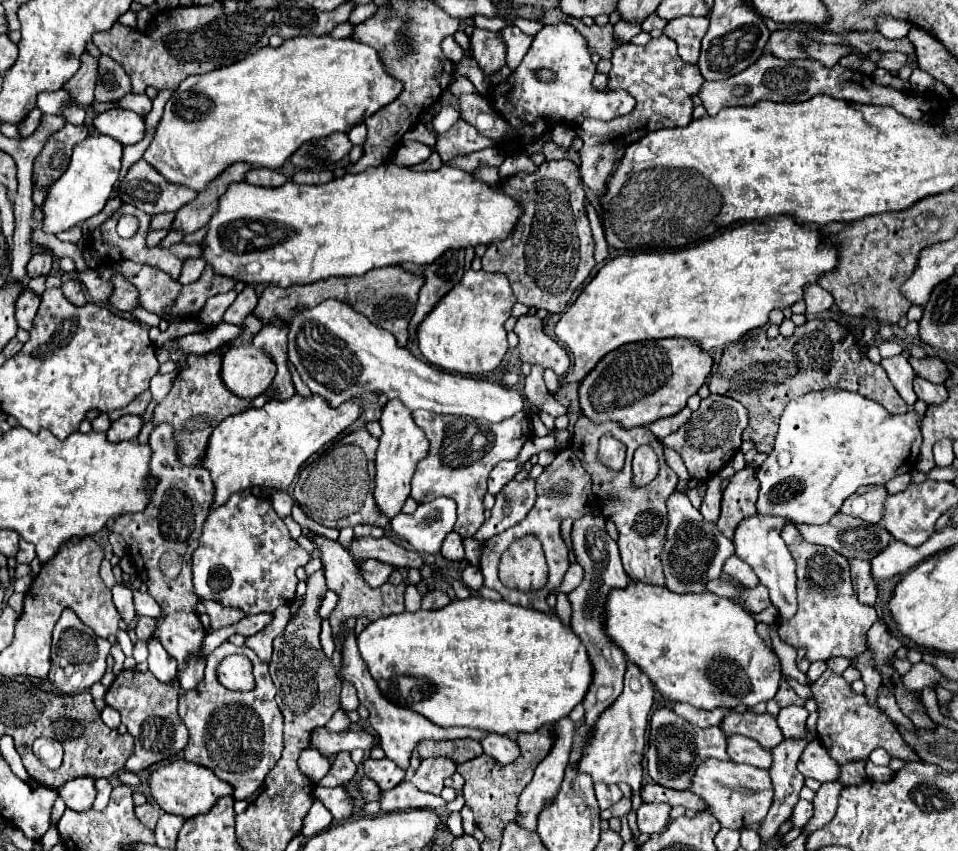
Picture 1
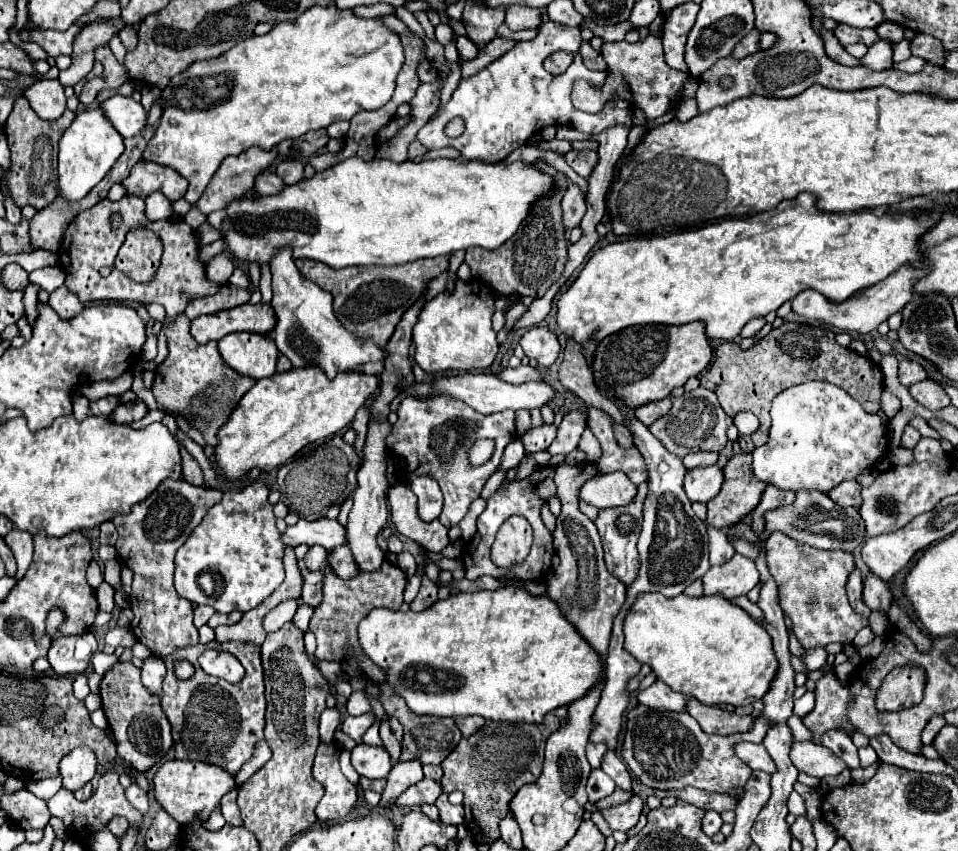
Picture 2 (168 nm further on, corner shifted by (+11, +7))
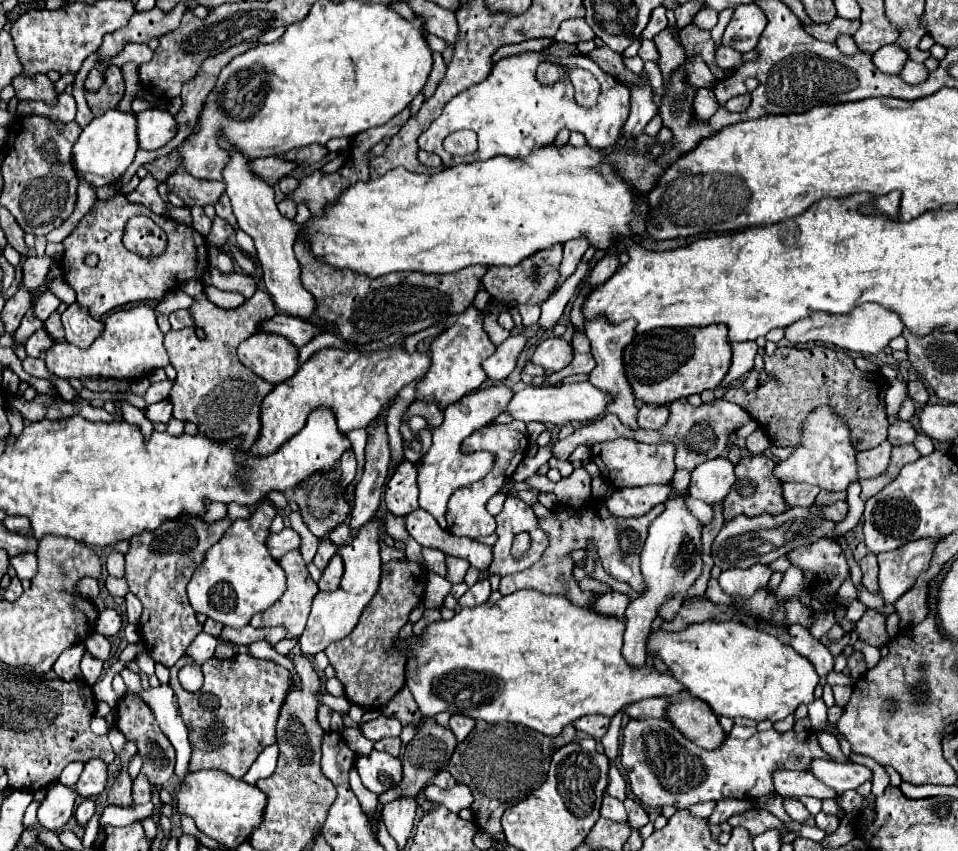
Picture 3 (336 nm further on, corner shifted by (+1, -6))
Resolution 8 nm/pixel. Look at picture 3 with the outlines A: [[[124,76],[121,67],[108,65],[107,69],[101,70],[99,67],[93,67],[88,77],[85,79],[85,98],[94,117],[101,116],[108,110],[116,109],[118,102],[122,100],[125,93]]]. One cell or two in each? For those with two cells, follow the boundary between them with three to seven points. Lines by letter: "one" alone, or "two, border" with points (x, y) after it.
A: two, border (104, 70), (104, 81), (101, 86), (94, 92), (85, 93)

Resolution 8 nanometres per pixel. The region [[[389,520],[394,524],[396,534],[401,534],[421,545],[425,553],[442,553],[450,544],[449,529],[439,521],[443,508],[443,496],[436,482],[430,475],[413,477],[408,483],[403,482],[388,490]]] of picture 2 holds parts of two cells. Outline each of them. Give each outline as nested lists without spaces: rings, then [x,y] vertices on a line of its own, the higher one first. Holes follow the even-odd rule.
[[[424,474],[413,477],[408,484],[417,497],[419,517],[426,522],[439,518],[443,508],[443,496],[436,479]]]
[[[403,482],[388,490],[389,520],[394,524],[396,534],[401,534],[421,545],[425,553],[442,553],[450,544],[449,529],[439,518],[426,522],[419,517],[417,497]]]

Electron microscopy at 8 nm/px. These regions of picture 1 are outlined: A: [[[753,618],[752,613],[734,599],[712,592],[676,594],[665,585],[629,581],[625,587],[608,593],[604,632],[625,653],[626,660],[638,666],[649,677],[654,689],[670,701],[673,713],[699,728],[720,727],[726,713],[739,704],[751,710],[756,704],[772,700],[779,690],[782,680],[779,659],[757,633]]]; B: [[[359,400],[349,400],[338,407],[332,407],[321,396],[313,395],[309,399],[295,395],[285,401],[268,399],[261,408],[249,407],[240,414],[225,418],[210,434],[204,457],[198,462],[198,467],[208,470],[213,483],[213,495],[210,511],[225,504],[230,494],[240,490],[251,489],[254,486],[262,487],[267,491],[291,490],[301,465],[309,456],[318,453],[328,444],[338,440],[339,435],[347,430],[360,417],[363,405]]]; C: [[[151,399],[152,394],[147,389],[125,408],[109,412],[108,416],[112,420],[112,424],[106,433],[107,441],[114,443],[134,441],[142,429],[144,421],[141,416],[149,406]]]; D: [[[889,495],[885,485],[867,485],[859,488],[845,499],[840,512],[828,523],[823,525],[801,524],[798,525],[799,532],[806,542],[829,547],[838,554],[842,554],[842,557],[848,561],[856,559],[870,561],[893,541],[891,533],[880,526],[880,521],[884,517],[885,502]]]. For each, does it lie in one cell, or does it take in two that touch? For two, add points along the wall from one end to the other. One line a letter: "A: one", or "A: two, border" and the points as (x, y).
A: two, border (671, 704), (680, 701), (704, 709), (721, 707), (726, 712)
B: one
C: two, border (140, 416), (128, 414), (112, 421)
D: two, border (840, 512), (853, 515), (871, 523), (879, 523)

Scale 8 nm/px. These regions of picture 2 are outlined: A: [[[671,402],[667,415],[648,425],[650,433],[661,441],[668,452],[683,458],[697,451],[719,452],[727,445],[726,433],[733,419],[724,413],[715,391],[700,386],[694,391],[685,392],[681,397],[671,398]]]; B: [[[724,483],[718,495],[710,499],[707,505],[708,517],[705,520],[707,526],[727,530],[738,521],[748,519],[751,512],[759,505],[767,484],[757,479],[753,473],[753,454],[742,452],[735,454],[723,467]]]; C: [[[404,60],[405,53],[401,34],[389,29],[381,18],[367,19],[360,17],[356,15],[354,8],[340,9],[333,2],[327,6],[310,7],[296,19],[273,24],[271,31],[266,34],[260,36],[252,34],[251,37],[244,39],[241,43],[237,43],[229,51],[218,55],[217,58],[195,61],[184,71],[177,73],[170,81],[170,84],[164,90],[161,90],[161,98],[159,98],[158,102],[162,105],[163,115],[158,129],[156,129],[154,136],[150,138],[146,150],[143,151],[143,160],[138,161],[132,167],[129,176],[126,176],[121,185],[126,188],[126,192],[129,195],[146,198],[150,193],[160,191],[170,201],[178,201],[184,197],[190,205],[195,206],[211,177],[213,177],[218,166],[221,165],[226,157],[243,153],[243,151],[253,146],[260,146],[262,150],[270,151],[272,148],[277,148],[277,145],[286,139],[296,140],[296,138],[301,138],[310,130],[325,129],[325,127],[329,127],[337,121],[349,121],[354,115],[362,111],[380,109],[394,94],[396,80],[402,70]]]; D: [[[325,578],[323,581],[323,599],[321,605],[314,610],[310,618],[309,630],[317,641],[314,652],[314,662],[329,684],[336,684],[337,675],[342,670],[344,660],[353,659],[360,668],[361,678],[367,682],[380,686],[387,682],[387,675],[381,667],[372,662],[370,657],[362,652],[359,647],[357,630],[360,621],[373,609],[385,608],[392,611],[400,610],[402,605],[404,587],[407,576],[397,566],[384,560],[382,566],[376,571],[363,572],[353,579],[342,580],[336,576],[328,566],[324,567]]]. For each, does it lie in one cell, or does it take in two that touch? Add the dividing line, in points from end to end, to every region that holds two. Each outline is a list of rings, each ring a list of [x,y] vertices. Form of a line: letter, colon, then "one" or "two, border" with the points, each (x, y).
A: one
B: one
C: two, border (143, 160), (164, 164), (181, 174), (188, 181), (184, 196)
D: two, border (314, 660), (334, 660), (341, 664)

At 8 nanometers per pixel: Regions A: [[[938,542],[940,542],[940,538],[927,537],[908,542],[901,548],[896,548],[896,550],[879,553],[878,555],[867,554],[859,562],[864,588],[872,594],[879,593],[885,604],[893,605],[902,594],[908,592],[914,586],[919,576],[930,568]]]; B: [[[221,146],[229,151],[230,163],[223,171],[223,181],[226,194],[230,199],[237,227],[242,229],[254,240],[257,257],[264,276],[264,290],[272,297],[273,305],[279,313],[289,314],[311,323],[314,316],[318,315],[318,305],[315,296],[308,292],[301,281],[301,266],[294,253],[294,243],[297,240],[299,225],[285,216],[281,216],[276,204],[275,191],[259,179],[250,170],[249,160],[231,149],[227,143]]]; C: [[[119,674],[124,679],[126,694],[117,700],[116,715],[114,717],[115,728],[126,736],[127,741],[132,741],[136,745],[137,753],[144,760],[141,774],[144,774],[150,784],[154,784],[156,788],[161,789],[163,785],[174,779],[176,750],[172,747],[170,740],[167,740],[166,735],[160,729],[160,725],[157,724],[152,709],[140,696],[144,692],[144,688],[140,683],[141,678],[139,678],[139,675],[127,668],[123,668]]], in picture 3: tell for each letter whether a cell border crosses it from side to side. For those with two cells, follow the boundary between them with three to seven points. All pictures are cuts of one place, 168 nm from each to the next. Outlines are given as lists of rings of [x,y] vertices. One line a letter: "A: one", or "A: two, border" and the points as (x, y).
A: two, border (877, 555), (878, 571), (876, 578), (879, 592)
B: one
C: one

